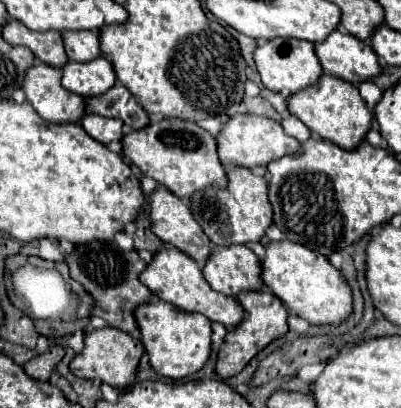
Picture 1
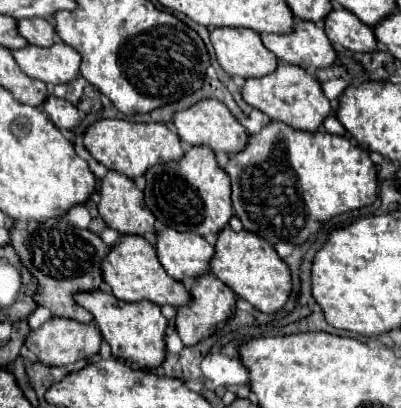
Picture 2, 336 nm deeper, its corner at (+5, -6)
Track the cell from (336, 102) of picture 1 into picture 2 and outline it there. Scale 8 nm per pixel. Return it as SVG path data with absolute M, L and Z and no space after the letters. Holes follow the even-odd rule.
M278 62L276 70L262 78L246 78L242 86L242 100L256 110L262 110L272 120L280 120L296 130L316 132L330 112L330 102L322 94L320 82L300 66Z

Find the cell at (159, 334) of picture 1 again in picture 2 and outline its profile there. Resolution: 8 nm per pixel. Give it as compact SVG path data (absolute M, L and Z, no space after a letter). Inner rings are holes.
M102 290L78 292L74 294L74 300L94 316L102 338L110 344L114 358L130 364L138 364L142 368L156 368L162 364L166 354L164 330L168 322L162 316L160 306L156 306L150 300L122 302L122 300L116 300L110 292L102 292Z

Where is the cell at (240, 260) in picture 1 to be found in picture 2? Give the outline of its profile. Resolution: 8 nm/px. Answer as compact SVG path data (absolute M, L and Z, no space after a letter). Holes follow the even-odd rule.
M174 228L156 230L154 248L162 268L178 282L188 284L196 276L210 270L214 246L200 234L178 232Z

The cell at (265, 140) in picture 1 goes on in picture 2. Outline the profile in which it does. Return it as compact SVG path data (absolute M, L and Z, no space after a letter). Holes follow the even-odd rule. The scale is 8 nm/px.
M214 98L200 100L186 110L174 112L172 124L176 126L182 146L186 146L186 148L194 146L194 144L204 144L204 146L210 146L214 152L222 150L226 154L236 154L236 152L240 152L240 148L244 148L244 142L248 140L248 132L240 126L240 122L230 114L230 110L220 100L214 100Z

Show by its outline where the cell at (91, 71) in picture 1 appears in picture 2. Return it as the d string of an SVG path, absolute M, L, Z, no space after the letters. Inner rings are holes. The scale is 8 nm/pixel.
M60 40L48 48L28 44L14 50L12 56L24 74L50 84L66 84L80 68L80 54Z

